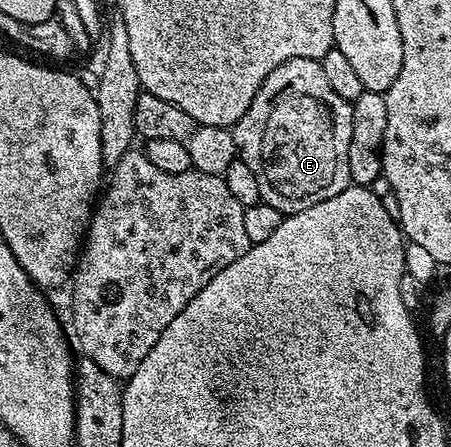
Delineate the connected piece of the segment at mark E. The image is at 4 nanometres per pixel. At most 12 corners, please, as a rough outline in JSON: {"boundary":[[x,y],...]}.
{"boundary":[[321,60],[264,78],[232,131],[261,203],[351,187],[352,104]]}

